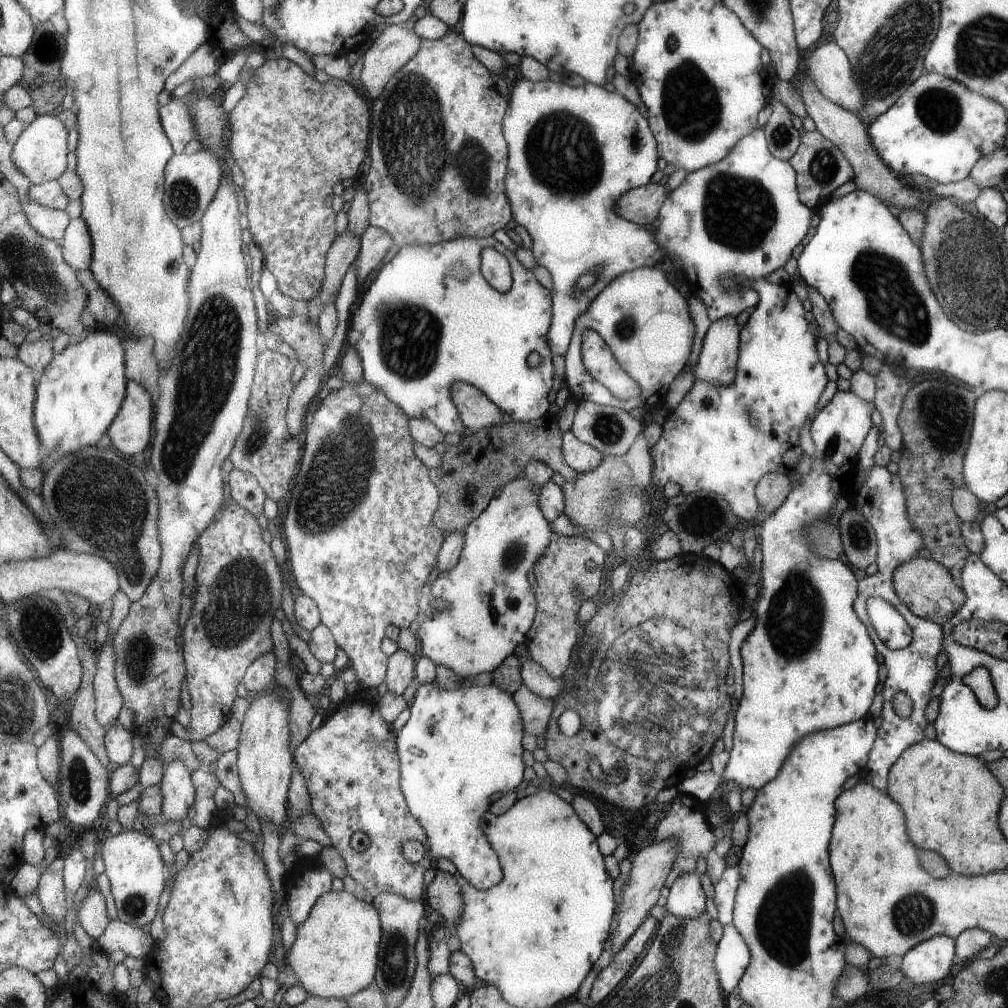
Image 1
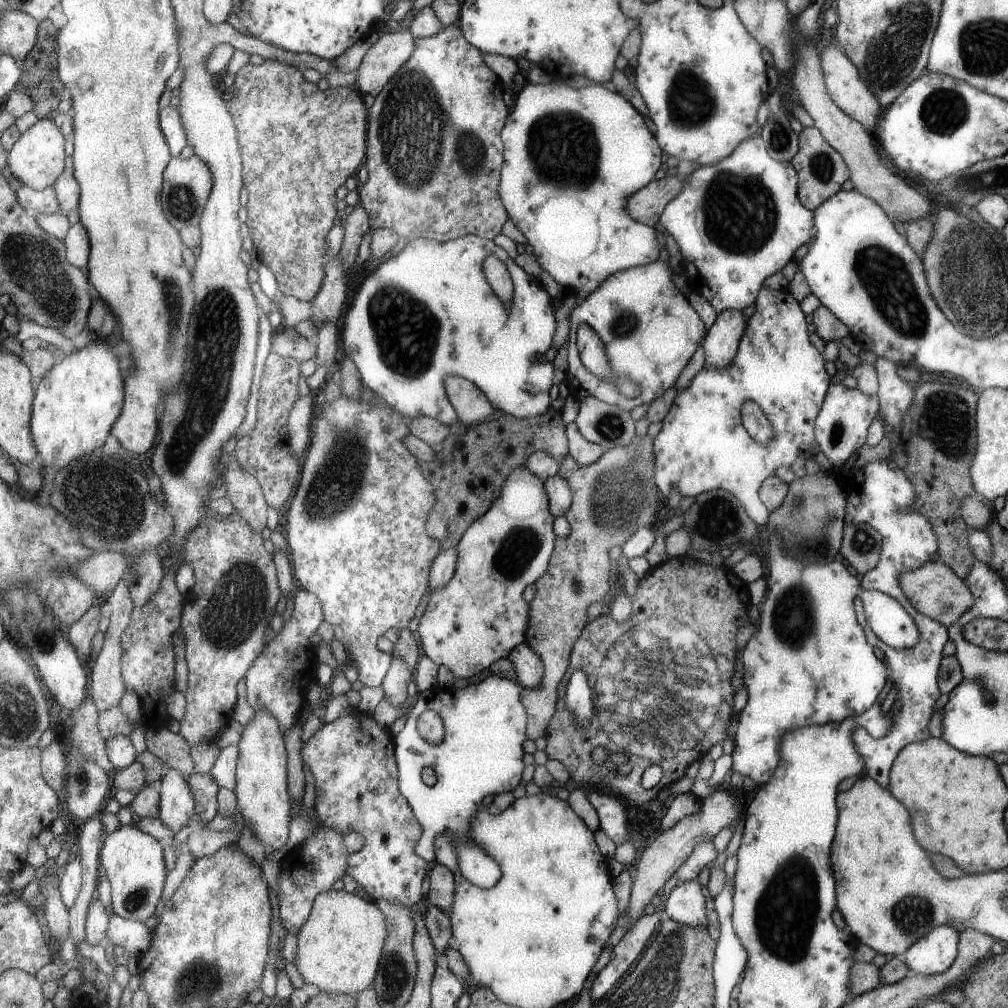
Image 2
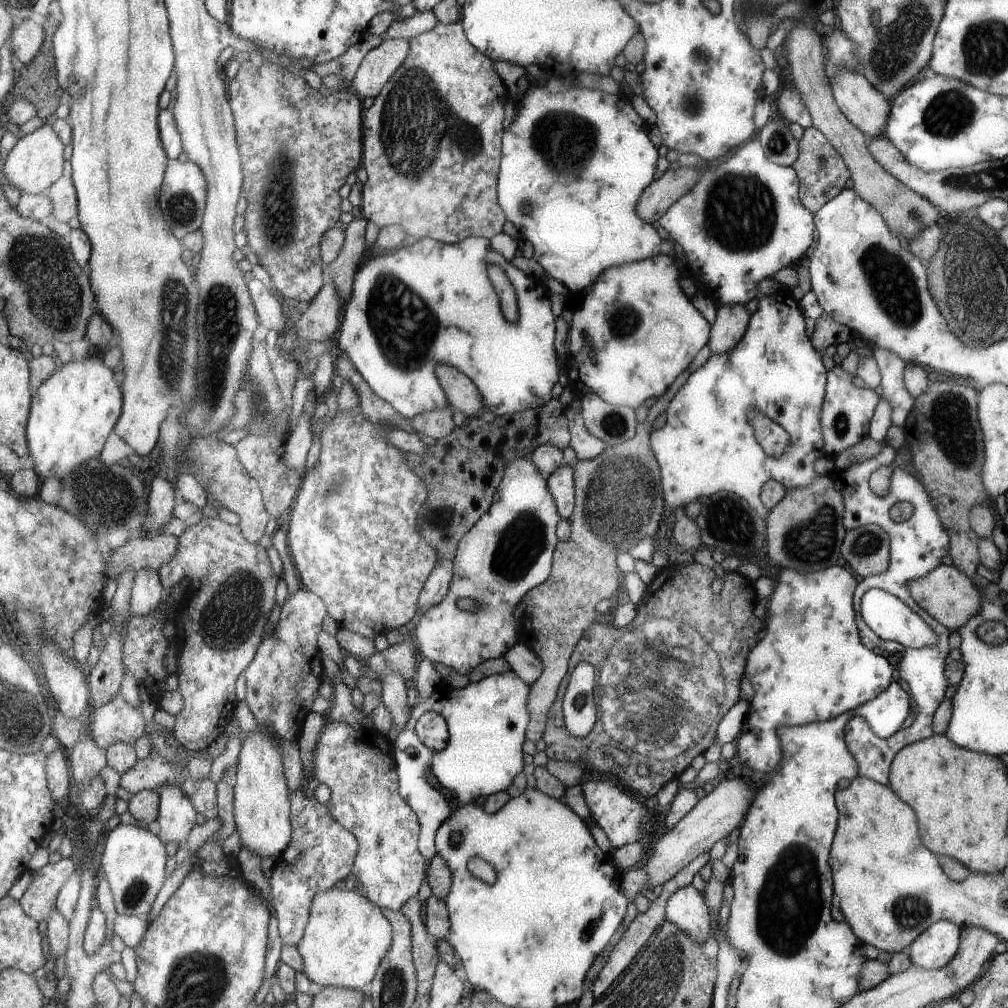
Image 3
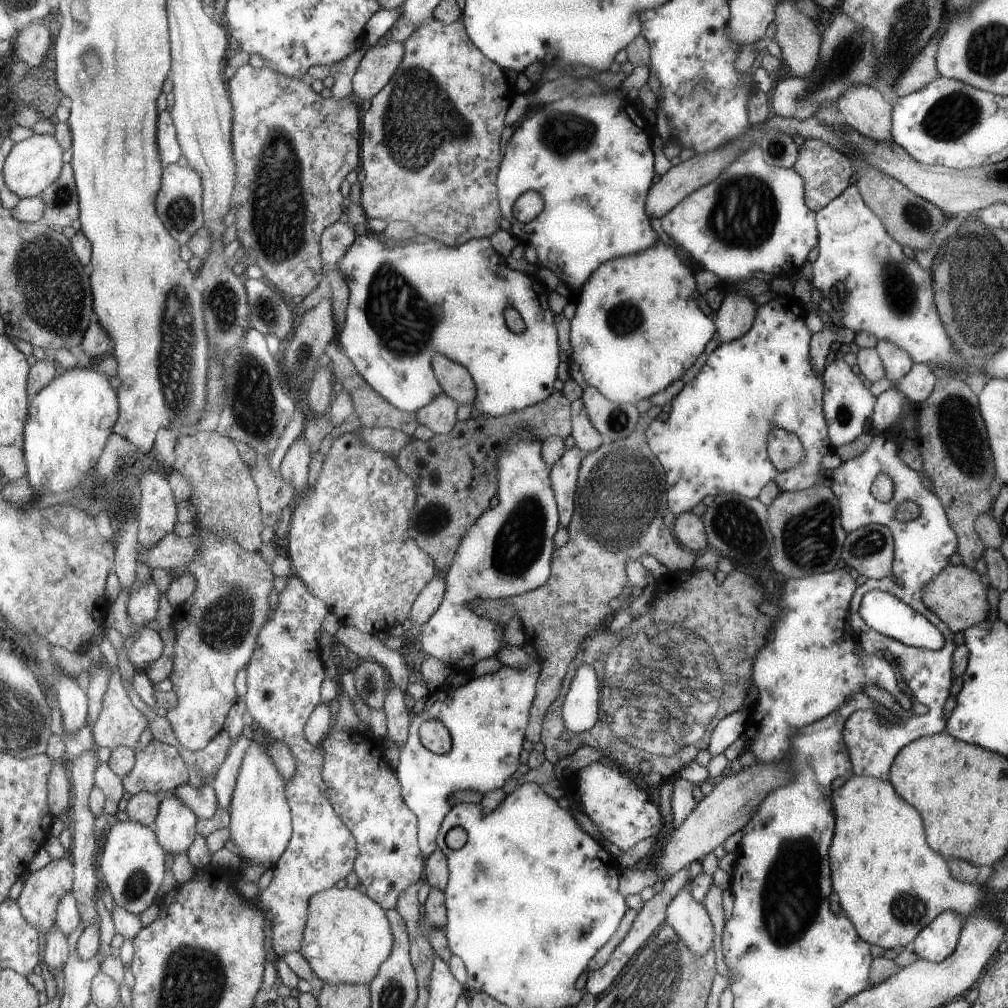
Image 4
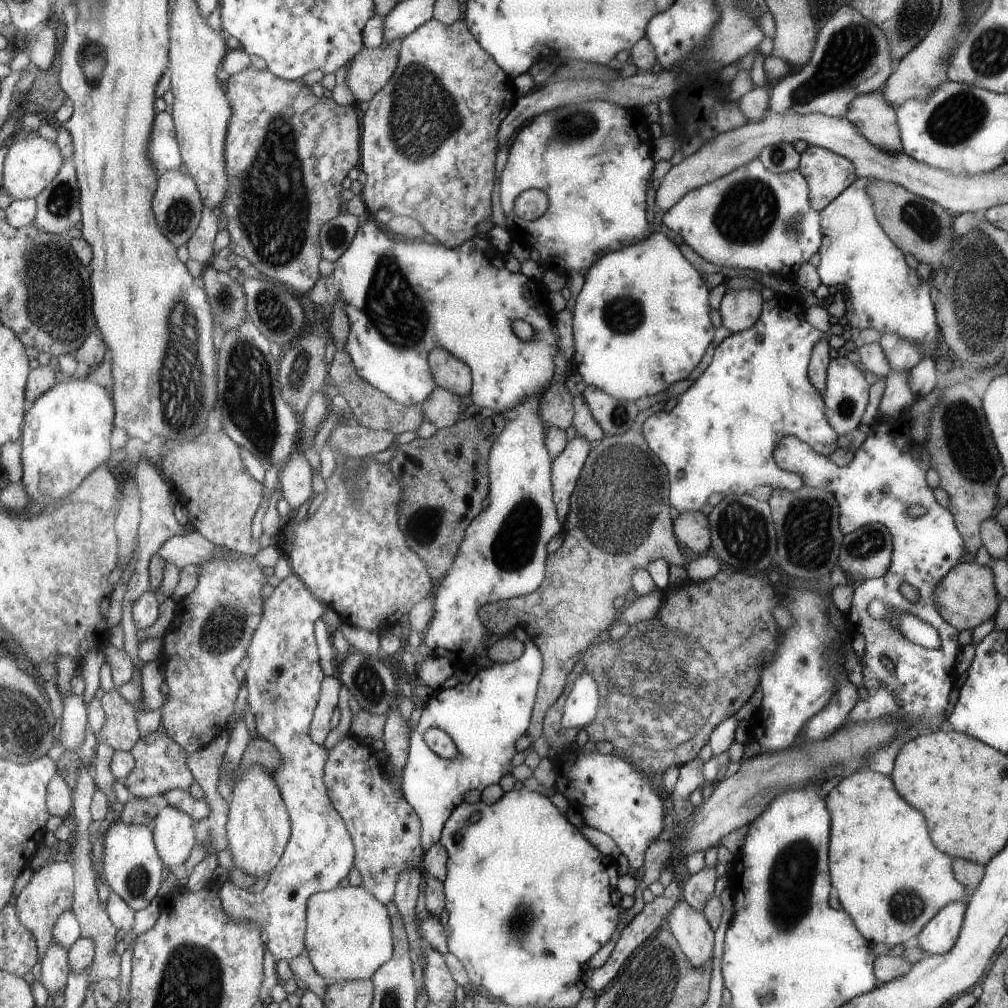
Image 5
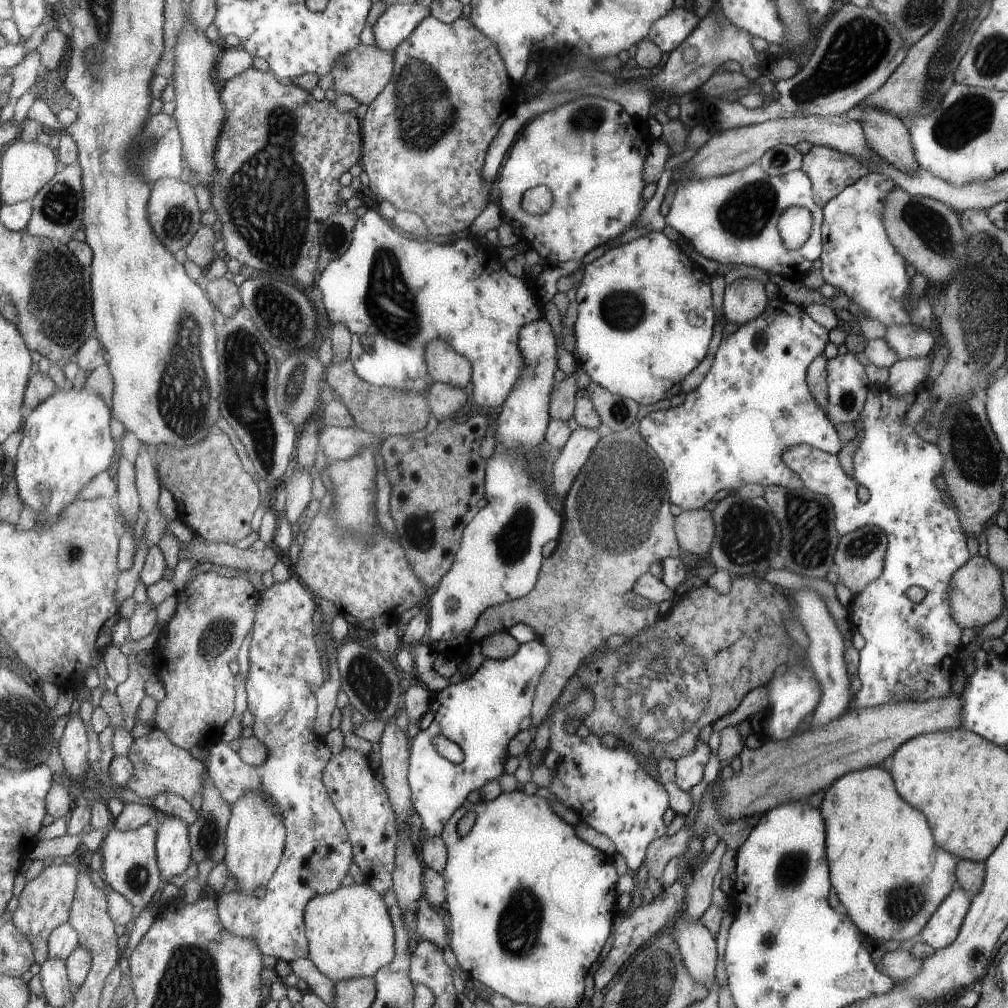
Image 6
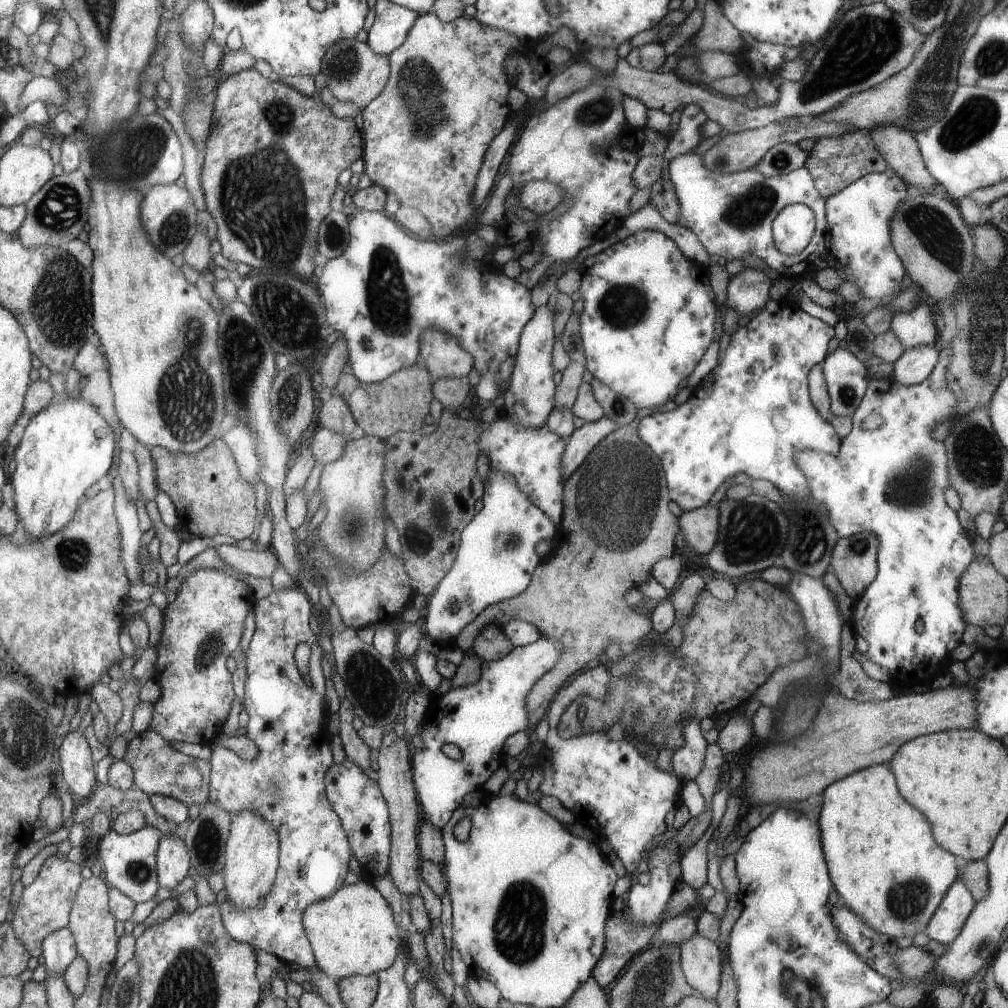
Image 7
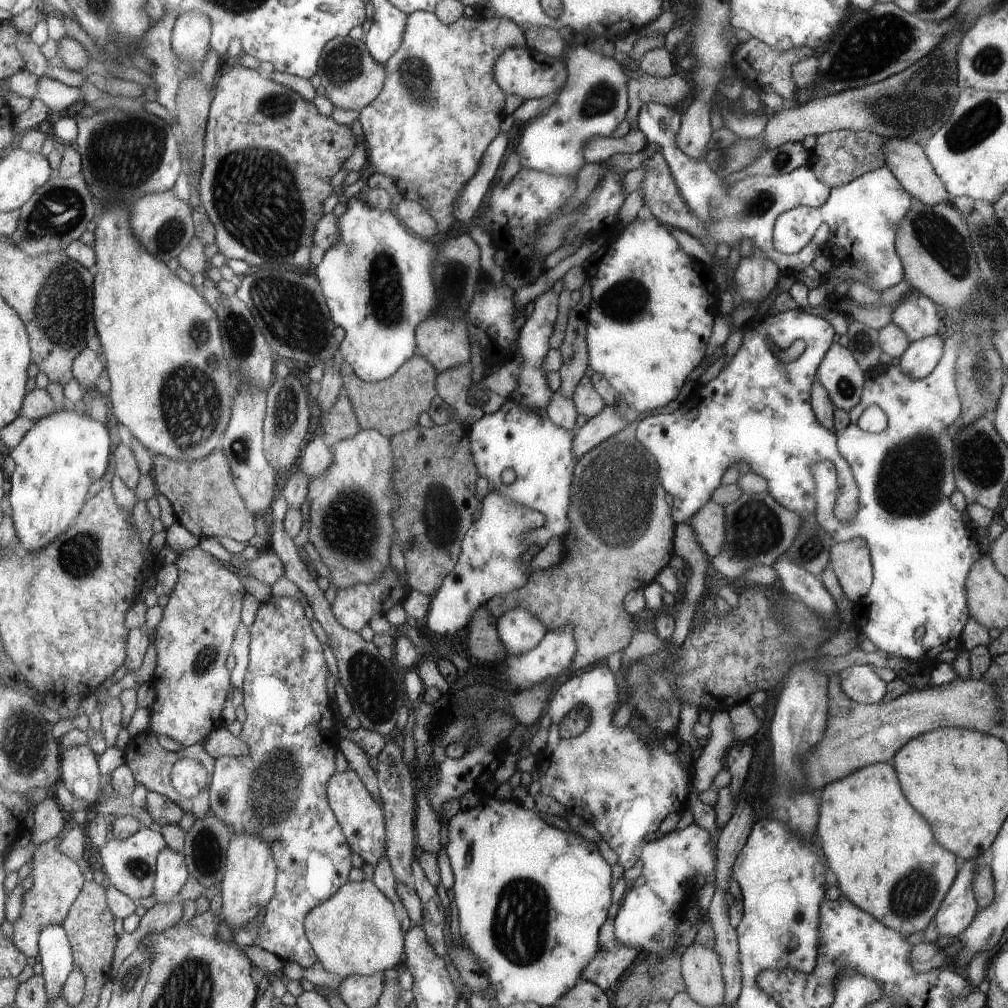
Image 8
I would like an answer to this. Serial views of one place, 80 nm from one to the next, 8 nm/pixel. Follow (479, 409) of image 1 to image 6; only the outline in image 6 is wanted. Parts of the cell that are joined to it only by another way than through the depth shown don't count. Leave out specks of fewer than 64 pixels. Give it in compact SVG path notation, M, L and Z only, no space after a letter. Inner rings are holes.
M430 340L425 346L424 362L430 381L439 381L461 388L469 382L470 374L473 372L470 359L457 354L444 340Z

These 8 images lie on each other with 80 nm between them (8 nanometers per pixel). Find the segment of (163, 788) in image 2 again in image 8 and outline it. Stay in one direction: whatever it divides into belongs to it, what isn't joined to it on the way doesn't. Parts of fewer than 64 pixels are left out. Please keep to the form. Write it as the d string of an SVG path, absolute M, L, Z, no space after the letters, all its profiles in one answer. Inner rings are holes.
M165 846L158 854L154 870L153 898L156 903L169 903L177 899L179 888L187 880L188 872L184 854L176 853Z

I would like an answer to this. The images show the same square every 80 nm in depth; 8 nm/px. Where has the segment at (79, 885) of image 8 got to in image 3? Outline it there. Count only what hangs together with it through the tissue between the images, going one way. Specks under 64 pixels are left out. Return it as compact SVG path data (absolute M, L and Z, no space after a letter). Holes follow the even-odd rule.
M71 856L56 863L49 863L37 871L23 896L20 898L22 907L31 918L39 922L44 920L48 924L53 912L58 894L64 884L76 874L78 865L71 860Z

